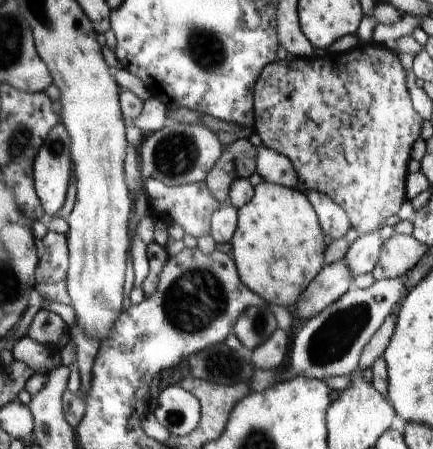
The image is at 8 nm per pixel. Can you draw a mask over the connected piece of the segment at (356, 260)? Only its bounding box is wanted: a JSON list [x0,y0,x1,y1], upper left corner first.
[344,232,383,277]

